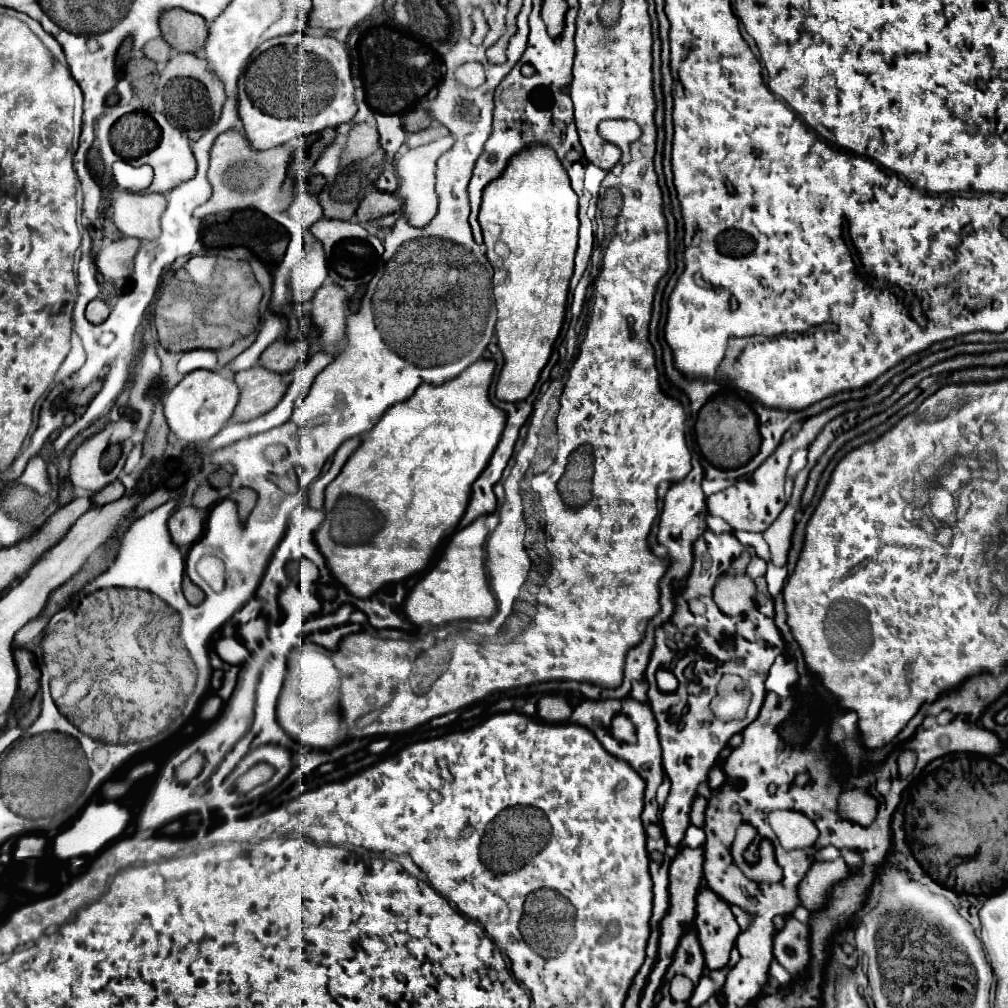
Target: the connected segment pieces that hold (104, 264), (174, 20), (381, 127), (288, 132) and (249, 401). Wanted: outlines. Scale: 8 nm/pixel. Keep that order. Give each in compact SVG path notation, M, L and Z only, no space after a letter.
M120 238L120 240L106 244L96 256L96 266L100 274L106 280L128 278L132 274L138 246L140 246L140 240L136 238Z
M180 8L162 12L160 30L162 38L178 52L194 52L202 48L208 36L206 20Z
M380 112L375 113L377 129L380 135L382 148L400 146L404 142L406 132L402 128L402 121L399 115L386 115Z
M306 36L300 46L274 46L262 52L248 66L246 98L238 102L238 114L244 124L244 136L254 150L268 150L298 136L338 128L356 114L350 58L332 36Z
M252 366L234 376L240 386L240 398L232 414L232 422L248 422L270 412L284 396L288 384L282 374L270 372L260 366Z

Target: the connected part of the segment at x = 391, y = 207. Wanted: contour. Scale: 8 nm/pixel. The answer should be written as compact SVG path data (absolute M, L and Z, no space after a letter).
M372 192L360 202L360 206L356 210L356 220L360 224L374 222L382 216L390 216L390 214L400 212L400 208L402 208L402 200L398 196L386 194L386 192Z

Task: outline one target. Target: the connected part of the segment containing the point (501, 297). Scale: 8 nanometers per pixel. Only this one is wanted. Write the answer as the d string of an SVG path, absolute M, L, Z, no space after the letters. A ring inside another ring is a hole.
M538 142L514 154L508 160L504 172L484 188L478 222L484 234L486 256L494 266L494 298L498 308L496 344L504 354L504 368L496 382L496 398L524 400L524 396L532 392L540 370L546 366L552 352L552 344L562 328L568 284L574 272L574 256L578 248L578 196L570 186L568 172L558 162L558 156L552 152L552 148ZM496 242L508 244L508 258L500 258L494 254Z

